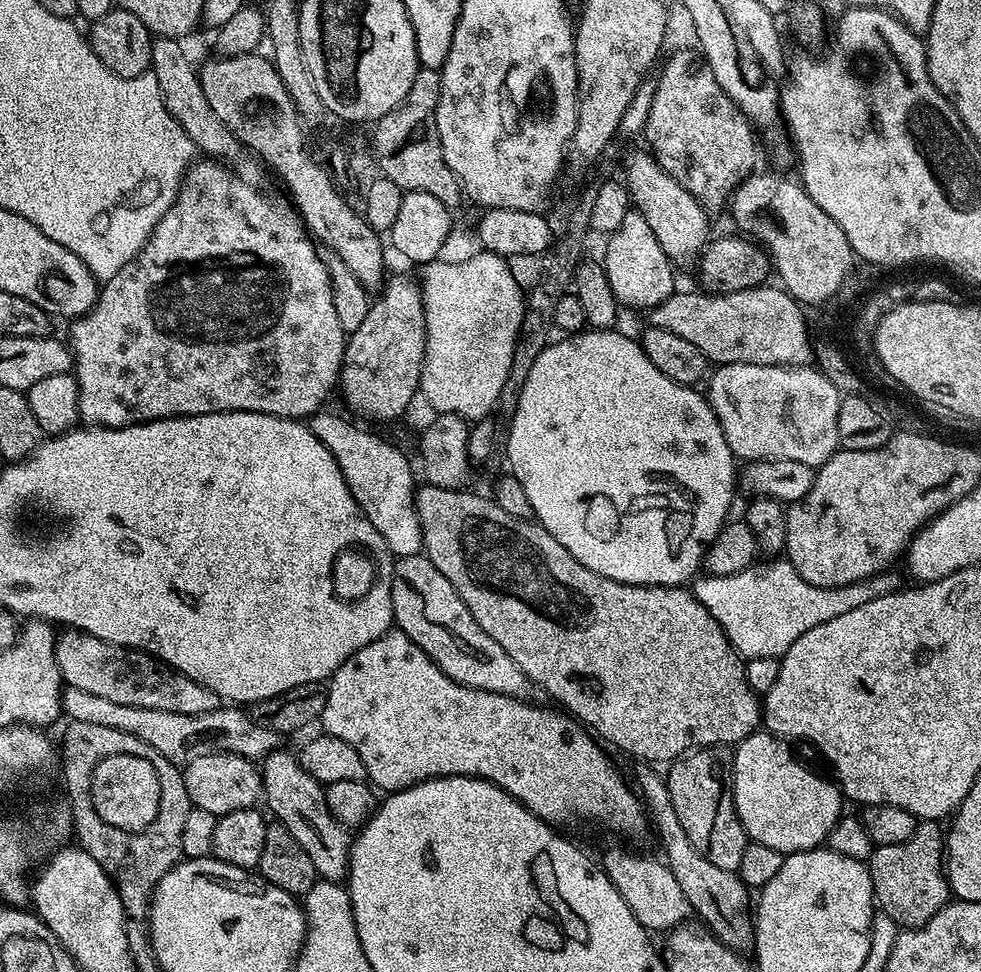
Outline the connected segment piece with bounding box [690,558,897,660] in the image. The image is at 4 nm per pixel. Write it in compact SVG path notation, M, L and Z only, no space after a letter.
M787 558L773 560L776 560L773 564L757 563L738 574L701 575L690 588L698 602L702 602L702 606L710 612L714 622L718 622L733 648L748 660L771 656L779 658L786 650L790 650L790 646L794 646L794 642L798 642L798 638L802 638L802 634L806 634L806 630L814 630L814 626L822 626L822 622L830 622L830 618L846 614L854 610L854 606L862 606L874 597L883 596L897 587L895 578L888 576L892 574L877 574L867 580L861 580L859 584L843 584L841 588L819 588L803 580Z

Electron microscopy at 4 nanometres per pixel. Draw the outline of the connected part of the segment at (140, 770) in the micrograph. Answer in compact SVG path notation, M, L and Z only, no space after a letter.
M114 754L92 768L91 800L98 816L107 825L126 833L141 832L157 817L160 809L161 787L158 774L148 759L140 755Z

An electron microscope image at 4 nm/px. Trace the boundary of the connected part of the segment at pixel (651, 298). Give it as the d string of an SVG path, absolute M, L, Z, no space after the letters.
M630 210L626 218L622 218L622 226L607 237L608 245L604 248L602 263L604 273L610 282L610 290L614 290L617 301L628 308L647 310L658 306L658 302L666 302L670 294L677 291L678 284L672 277L674 265L667 254L658 246L658 238L654 238L654 230L646 223L646 218L635 210Z

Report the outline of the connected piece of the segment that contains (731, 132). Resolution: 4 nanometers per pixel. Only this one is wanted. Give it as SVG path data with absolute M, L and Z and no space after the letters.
M699 51L692 52L676 52L668 60L668 65L661 70L660 76L655 77L656 89L654 90L654 106L650 106L650 118L646 118L646 126L644 127L643 139L648 139L647 147L650 149L652 156L656 159L661 170L666 174L670 174L670 178L674 178L682 186L686 186L686 190L690 194L694 194L694 198L705 210L713 210L712 208L720 208L729 203L730 197L736 191L736 187L743 182L745 178L753 175L756 164L756 140L758 144L758 136L751 124L742 114L742 110L738 110L735 102L728 97L726 90L722 90L722 86L718 86L718 78L714 78L714 70L710 70L710 66L705 62L704 57Z

